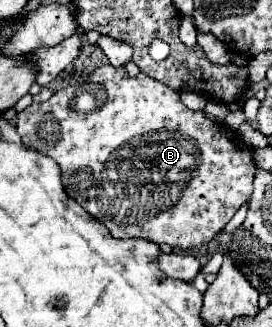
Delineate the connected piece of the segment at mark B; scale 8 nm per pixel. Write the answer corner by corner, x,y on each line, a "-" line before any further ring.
104,65
104,67
96,69
86,81
68,85
66,89
54,93
44,103
32,103
30,107
26,107
22,113
16,115
16,129
26,147
30,147
42,155
46,153
60,165
62,185
66,189
66,195
72,197
74,201
78,201
94,219
104,223
116,239
132,239
132,237
134,239
150,239
154,243
166,243
170,247
188,251
188,249
200,247
202,243
210,241
252,195
252,179
254,179
256,163
252,159
252,149
240,141
236,131
232,131
230,127
222,125
222,123
210,121
202,111
192,111
192,109
184,107
180,97
176,95
176,91
170,89
168,85
162,85
160,81
146,77
144,73
138,73
136,77
128,77
124,67

